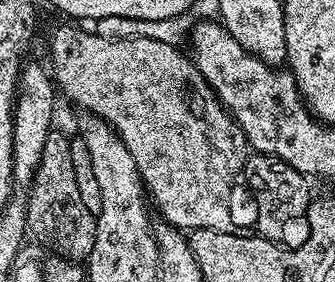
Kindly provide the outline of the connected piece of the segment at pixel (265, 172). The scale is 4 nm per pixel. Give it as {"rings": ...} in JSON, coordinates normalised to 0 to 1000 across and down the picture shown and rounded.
{"rings":[[[779,550],[770,578],[746,574],[737,592],[743,649],[767,674],[767,805],[764,830],[782,848],[806,848],[815,862],[842,876],[901,876],[922,837],[922,691],[925,638],[907,621],[896,621],[869,585],[857,585],[839,564],[824,564],[818,550]]]}

